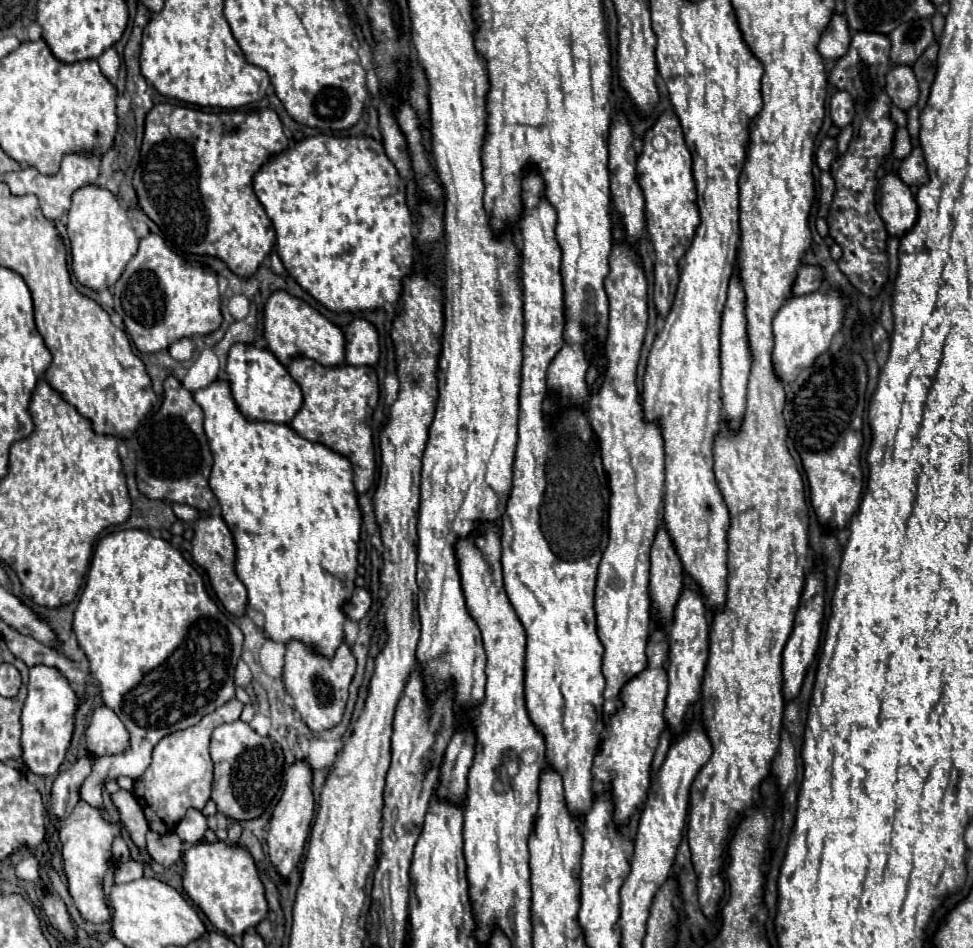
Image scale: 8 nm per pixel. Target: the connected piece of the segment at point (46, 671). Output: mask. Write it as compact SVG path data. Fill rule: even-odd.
M35 664L29 668L29 694L23 706L23 758L29 770L41 776L51 776L59 772L65 760L71 736L73 736L73 716L77 710L77 696L69 680L53 666Z

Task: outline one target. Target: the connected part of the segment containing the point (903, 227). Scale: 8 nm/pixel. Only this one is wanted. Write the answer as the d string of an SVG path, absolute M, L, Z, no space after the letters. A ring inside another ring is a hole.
M887 172L879 182L877 210L885 220L887 232L903 236L917 220L917 204L909 186L895 174Z

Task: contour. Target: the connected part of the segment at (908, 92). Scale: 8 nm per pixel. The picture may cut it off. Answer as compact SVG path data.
M891 66L885 76L885 90L897 108L909 110L919 98L917 80L911 66Z

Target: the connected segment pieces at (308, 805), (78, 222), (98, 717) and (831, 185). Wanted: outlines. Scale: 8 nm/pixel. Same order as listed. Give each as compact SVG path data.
M293 760L285 768L285 780L281 788L279 802L273 808L273 816L269 820L269 858L275 866L275 870L283 876L289 878L293 870L299 864L299 858L303 854L311 822L313 822L313 812L315 812L315 800L313 800L313 772L311 766L305 760Z
M87 184L75 190L67 218L67 234L71 240L73 272L77 280L91 290L111 288L139 246L139 238L127 218L127 210L121 208L115 194L97 184Z
M99 706L93 710L87 728L87 748L93 756L115 756L129 750L129 732L111 708Z
M823 172L819 182L821 182L821 210L819 210L819 216L825 216L827 208L829 208L829 202L833 198L833 192L835 192L835 180L829 172Z

